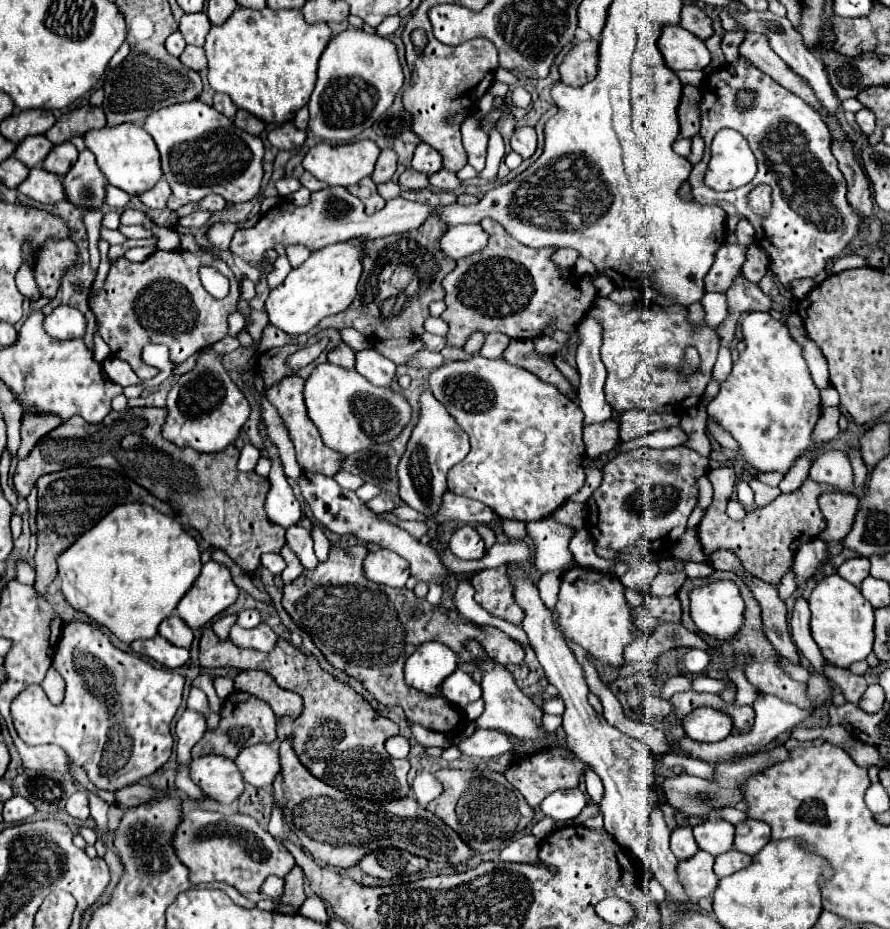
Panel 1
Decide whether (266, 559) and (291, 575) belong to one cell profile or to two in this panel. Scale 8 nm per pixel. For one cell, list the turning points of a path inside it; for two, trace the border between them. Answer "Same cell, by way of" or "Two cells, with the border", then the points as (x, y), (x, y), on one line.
Two cells, with the border (280, 553), (281, 557), (285, 559), (285, 563), (287, 563), (287, 567), (285, 567), (285, 570), (280, 575)

